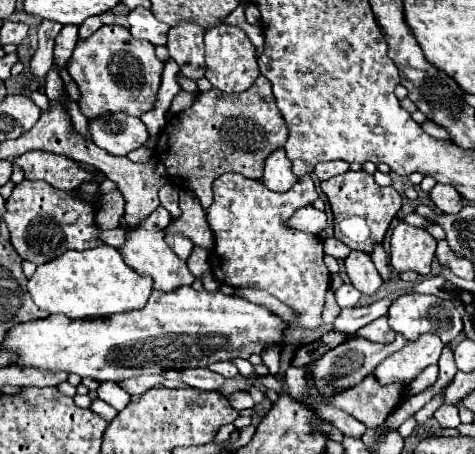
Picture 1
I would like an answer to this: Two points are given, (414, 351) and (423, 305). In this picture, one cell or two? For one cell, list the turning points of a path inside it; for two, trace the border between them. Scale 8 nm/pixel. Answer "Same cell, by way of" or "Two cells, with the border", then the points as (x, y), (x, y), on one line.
Two cells, with the border (408, 341), (416, 342), (420, 337), (422, 337), (423, 334), (431, 333), (436, 334), (436, 337), (440, 338), (440, 341), (442, 342), (443, 346)

